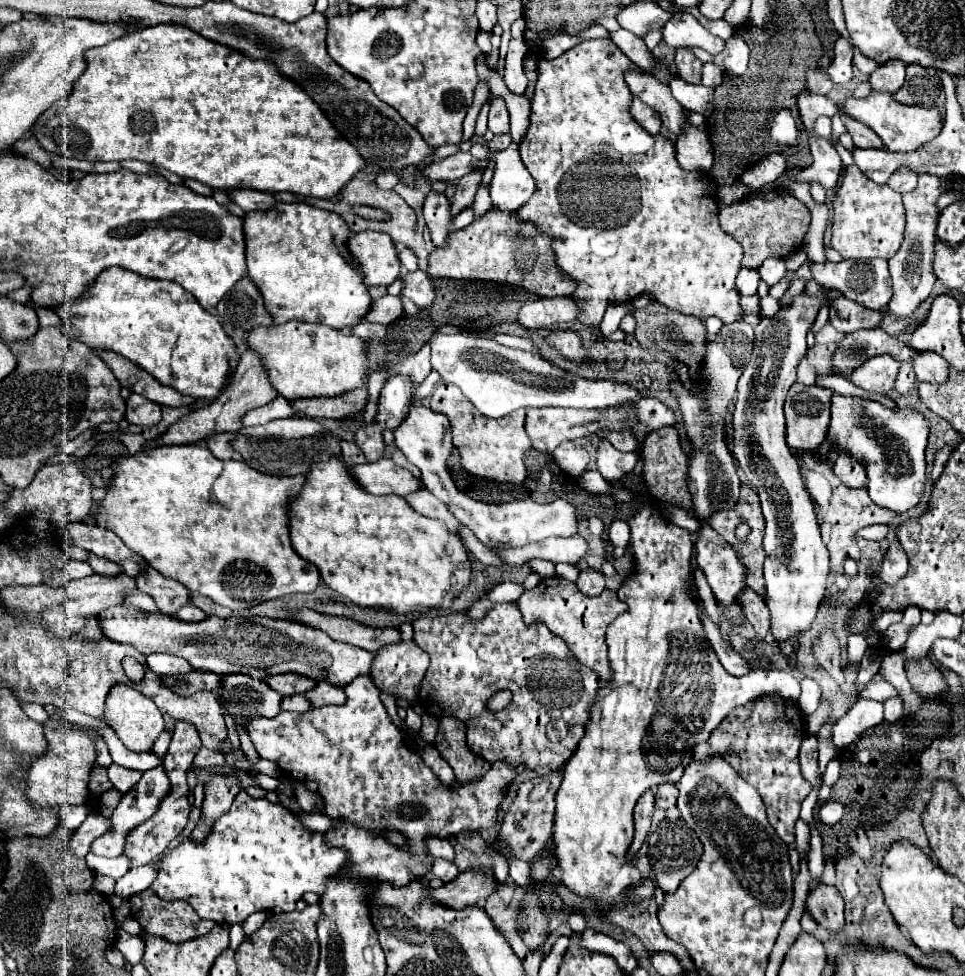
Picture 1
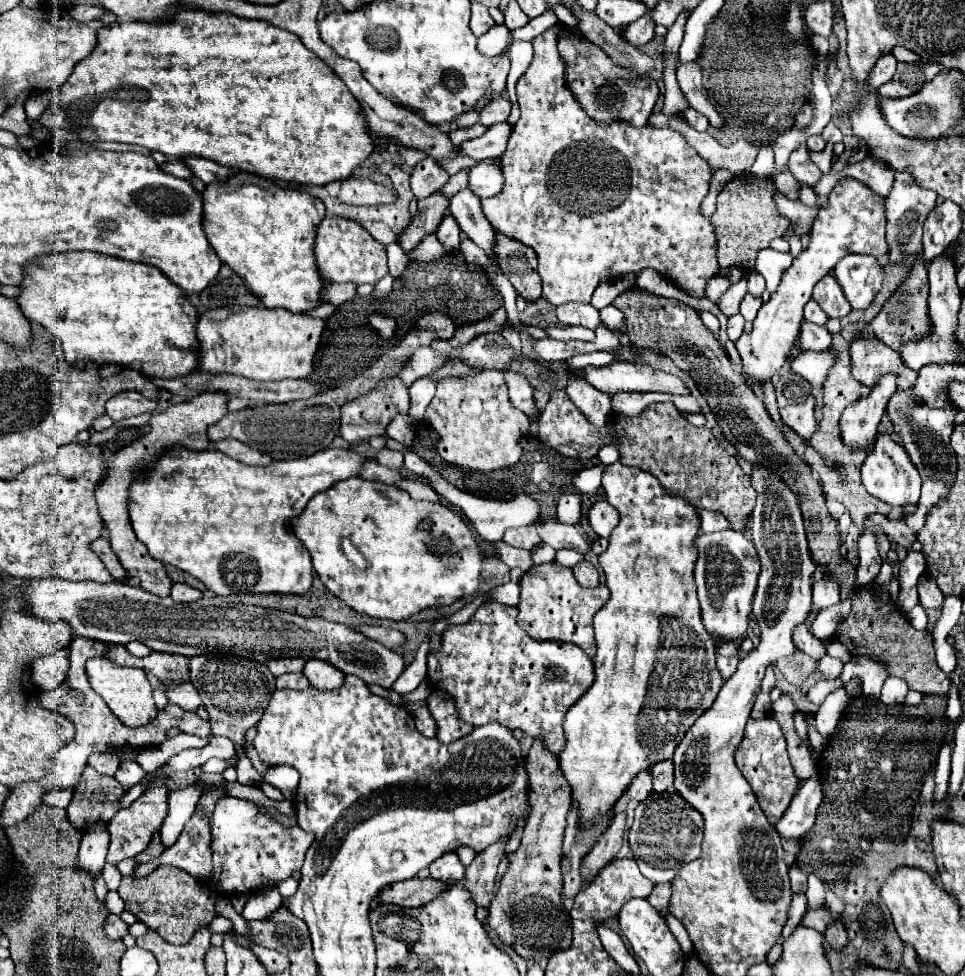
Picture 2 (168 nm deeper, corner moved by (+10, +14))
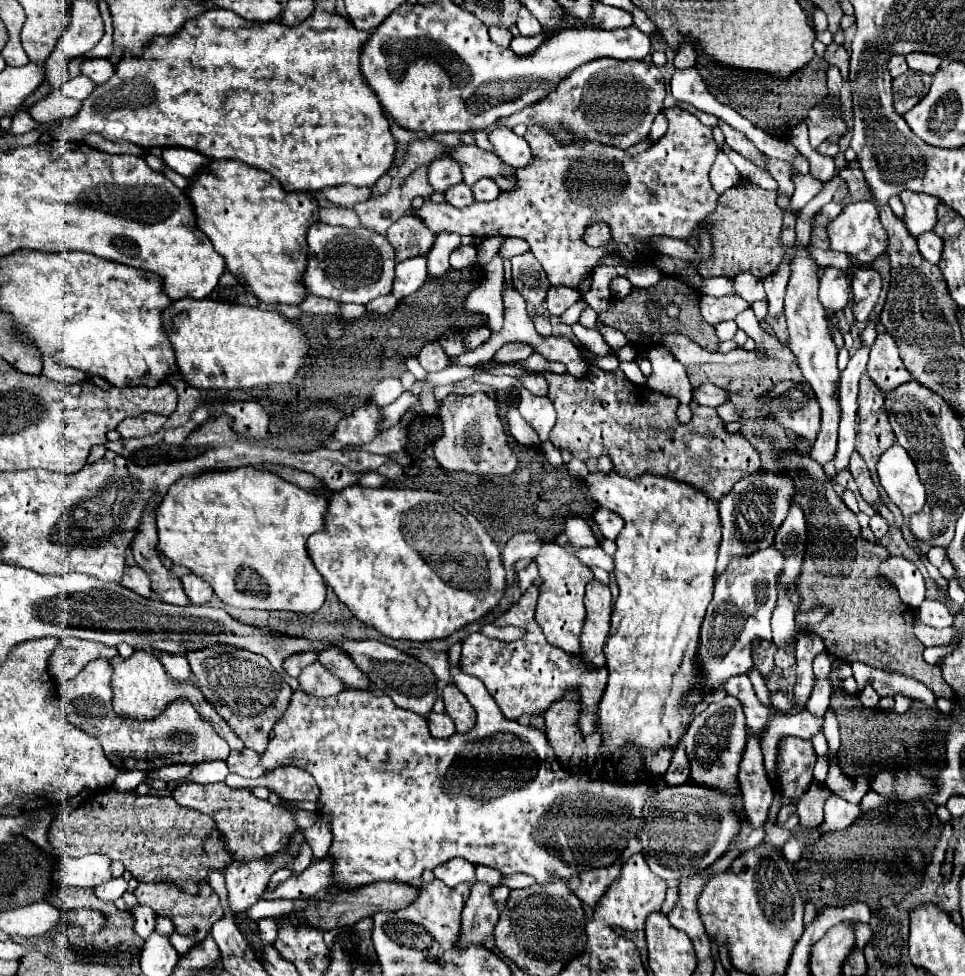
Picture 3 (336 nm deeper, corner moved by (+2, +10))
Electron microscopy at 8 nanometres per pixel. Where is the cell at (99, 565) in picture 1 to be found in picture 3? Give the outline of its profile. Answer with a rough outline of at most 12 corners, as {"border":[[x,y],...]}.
{"border":[[137,565],[125,569],[121,585],[151,597],[149,577]]}

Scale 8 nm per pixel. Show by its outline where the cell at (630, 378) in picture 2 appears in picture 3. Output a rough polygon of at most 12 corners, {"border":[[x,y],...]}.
{"border":[[707,383],[693,387],[693,401],[705,407],[727,403],[727,393]]}

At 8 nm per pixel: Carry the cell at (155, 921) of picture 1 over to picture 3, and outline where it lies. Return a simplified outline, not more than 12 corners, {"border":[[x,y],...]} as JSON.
{"border":[[171,881],[139,883],[139,905],[201,943],[223,917],[217,893]]}

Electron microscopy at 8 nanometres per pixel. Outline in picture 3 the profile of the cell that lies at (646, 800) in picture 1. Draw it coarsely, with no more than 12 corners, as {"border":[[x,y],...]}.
{"border":[[619,855],[613,865],[581,875],[575,895],[595,907],[605,889],[619,877]]}

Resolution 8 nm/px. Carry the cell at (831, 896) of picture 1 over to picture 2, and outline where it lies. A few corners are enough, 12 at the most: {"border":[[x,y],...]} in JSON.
{"border":[[841,923],[825,931],[827,945],[841,951],[847,943],[847,931]]}

